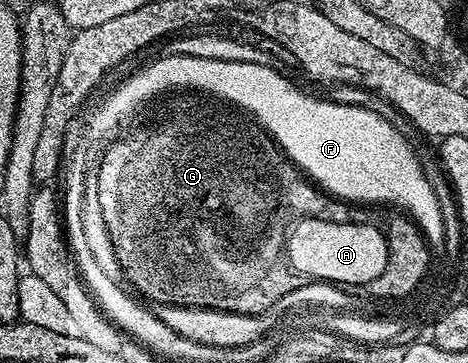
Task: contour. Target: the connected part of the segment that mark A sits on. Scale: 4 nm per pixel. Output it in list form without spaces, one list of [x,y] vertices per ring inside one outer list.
[[[301,221],[291,228],[287,236],[285,258],[293,271],[299,271],[311,281],[326,281],[336,285],[350,285],[355,279],[371,279],[371,275],[379,275],[379,267],[386,267],[383,263],[383,239],[371,227],[360,229],[332,229],[331,223],[311,223]]]

